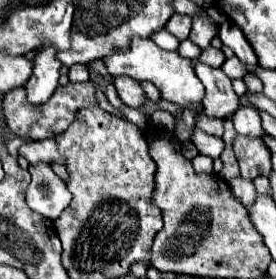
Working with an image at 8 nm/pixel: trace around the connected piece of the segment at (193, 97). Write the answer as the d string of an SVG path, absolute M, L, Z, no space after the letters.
M134 37L134 41L130 41L128 49L116 49L112 55L102 57L102 63L104 63L106 71L112 77L128 75L128 77L138 79L138 81L150 81L150 83L154 83L160 89L162 99L166 99L166 101L178 103L182 107L186 107L188 103L202 103L204 85L196 77L192 61L180 57L176 51L158 49L158 45L152 39Z

